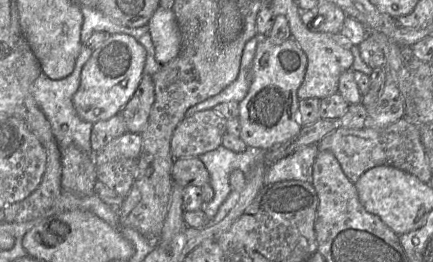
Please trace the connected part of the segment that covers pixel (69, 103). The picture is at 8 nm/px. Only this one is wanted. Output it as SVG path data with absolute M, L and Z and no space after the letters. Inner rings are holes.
M82 44L81 51L77 58L73 72L60 80L52 80L46 76L43 72L34 81L31 93L39 108L42 110L47 120L51 125L52 132L61 149L61 162L62 162L62 148L69 145L77 146L81 151L93 157L91 149L91 129L92 124L90 122L82 120L73 105L73 95L78 90L81 80L81 72L92 56L93 50L91 50L86 44Z

